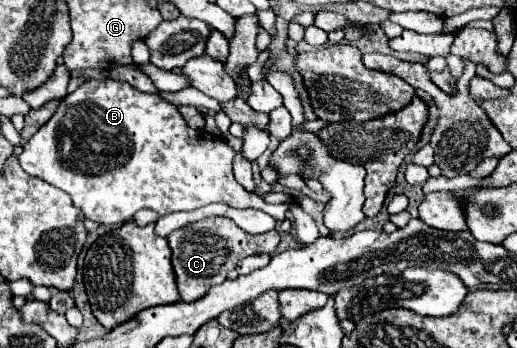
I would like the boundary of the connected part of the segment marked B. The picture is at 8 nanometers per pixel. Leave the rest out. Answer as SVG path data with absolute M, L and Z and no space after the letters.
M107 78L83 82L75 92L67 94L51 120L45 122L25 144L19 162L27 174L67 192L73 198L73 204L83 210L85 218L97 224L129 222L141 208L155 210L163 216L179 210L195 210L211 202L225 202L233 208L259 209L276 220L285 220L289 209L287 204L266 203L235 180L231 170L233 156L235 152L231 146L219 136L205 132L203 138L199 130L189 128L177 106L165 102L157 94L147 94L127 82Z

